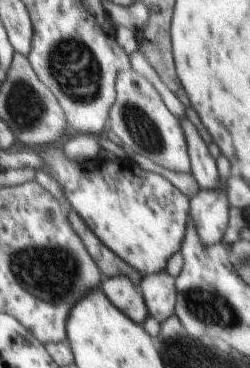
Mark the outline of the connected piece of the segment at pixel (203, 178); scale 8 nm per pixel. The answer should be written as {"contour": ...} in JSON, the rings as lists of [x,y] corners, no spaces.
{"contour":[[[188,117],[183,120],[183,131],[190,150],[191,173],[197,180],[200,189],[215,189],[219,187],[217,162],[208,151],[207,142],[198,133],[198,129]]]}

